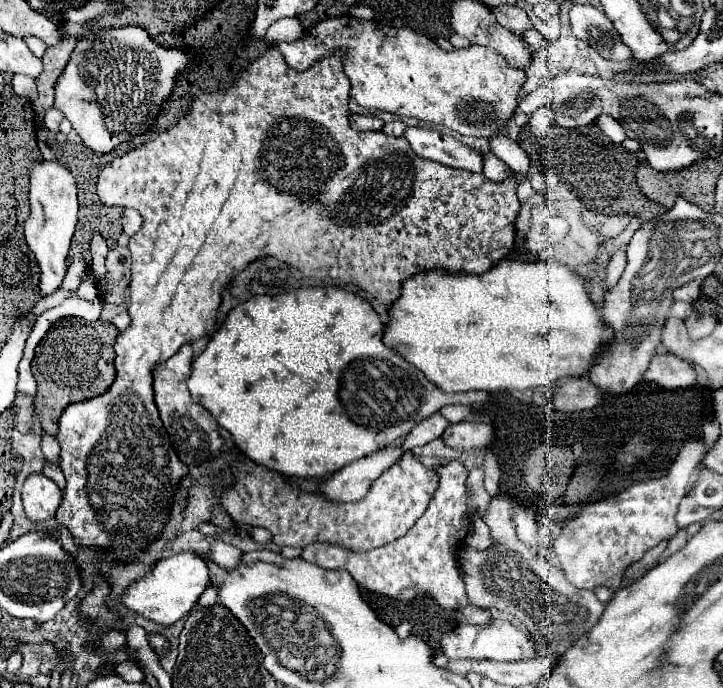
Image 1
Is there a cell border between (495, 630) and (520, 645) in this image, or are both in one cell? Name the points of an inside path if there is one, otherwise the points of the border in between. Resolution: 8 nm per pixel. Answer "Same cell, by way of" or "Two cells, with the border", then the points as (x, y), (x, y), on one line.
Same cell, by way of (509, 637)

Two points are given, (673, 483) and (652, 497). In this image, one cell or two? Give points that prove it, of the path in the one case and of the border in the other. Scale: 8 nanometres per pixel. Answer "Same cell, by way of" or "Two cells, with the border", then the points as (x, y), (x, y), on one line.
Same cell, by way of (659, 483)

